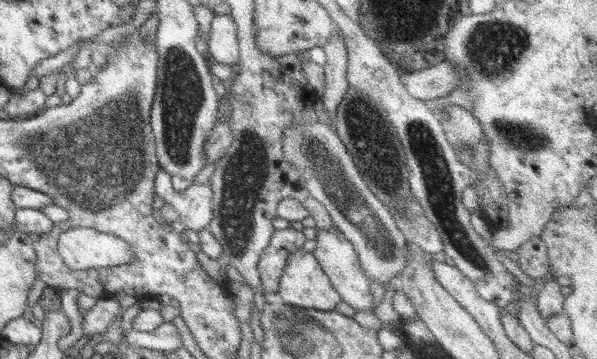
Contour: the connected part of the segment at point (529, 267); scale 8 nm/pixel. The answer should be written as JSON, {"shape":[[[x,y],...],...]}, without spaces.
{"shape":[[[539,237],[530,239],[515,251],[518,256],[518,266],[524,275],[530,279],[545,278],[549,272],[549,264],[544,243]]]}

